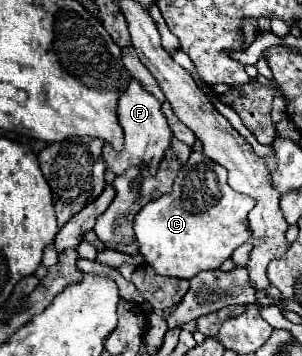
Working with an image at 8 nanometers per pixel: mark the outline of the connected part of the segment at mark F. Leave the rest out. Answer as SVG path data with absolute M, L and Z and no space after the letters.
M135 79L129 83L125 95L119 99L119 107L117 107L117 117L119 117L119 125L123 127L125 131L125 147L123 151L115 153L111 149L111 145L105 145L103 147L103 161L107 165L107 169L115 175L123 175L129 167L137 167L137 165L149 165L151 169L151 175L157 173L157 167L163 159L163 153L165 149L169 147L169 141L173 137L167 121L165 121L165 115L161 113L161 103L151 95L147 93Z

